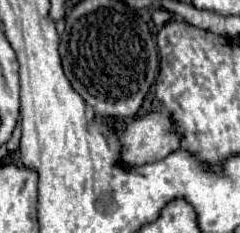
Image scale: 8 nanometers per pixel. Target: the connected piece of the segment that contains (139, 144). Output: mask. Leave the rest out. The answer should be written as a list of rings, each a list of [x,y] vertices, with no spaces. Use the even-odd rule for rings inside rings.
[[[165,109],[133,119],[123,135],[123,163],[145,165],[159,161],[181,147],[181,135]]]

